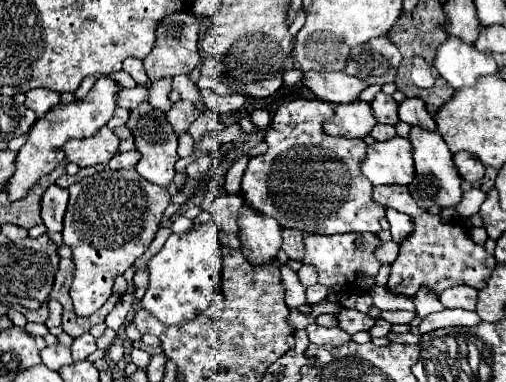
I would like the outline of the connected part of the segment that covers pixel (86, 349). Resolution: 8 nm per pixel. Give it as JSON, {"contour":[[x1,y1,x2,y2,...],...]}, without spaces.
{"contour":[[84,333,84,335,74,339,70,349,72,349,72,359,74,361,84,361,96,349,96,341,94,341,94,337,90,333]]}

